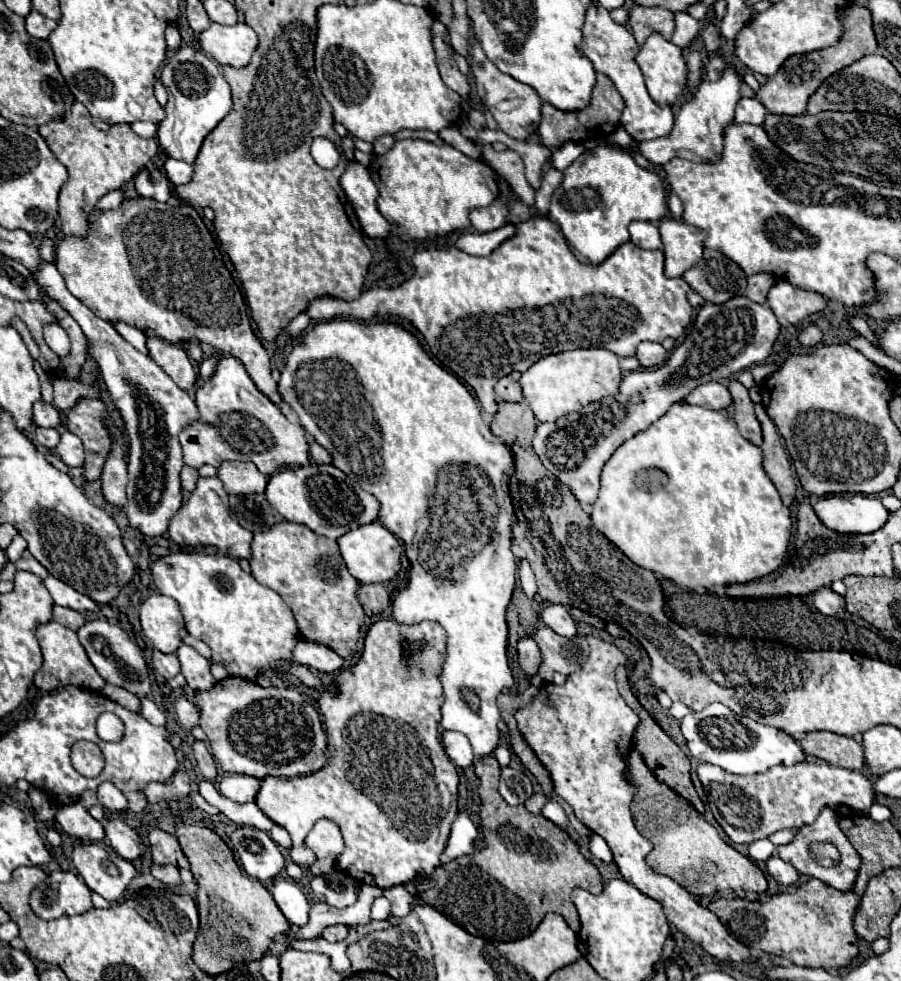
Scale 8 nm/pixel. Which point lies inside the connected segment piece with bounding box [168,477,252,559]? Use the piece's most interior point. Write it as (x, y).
(204, 519)

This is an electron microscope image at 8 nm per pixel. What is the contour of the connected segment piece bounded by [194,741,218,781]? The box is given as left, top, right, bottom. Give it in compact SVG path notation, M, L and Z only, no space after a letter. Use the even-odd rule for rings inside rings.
M196 741L194 743L194 757L196 757L196 763L198 763L198 769L200 773L208 779L208 781L214 781L216 779L216 763L214 763L214 757L208 753L206 745Z

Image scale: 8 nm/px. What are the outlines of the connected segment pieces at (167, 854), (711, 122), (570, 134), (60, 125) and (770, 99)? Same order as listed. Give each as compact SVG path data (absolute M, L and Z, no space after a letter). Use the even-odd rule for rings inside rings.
M148 829L148 839L150 839L150 851L152 851L152 861L158 865L176 865L176 867L188 867L188 859L184 857L178 839L166 831L160 829Z
M726 63L726 69L720 73L720 77L710 83L708 79L702 79L698 89L692 93L690 99L680 107L680 113L676 117L674 129L668 137L652 139L652 141L638 141L636 147L628 147L626 151L634 155L634 151L640 151L652 165L664 165L674 157L690 159L690 161L716 161L722 153L722 135L724 129L734 121L734 107L738 103L740 95L740 81L736 67L732 63Z
M598 73L596 79L598 79L598 83L594 87L592 101L590 101L590 105L584 111L564 113L564 111L558 111L556 107L548 105L548 103L542 105L542 121L538 125L538 137L540 137L542 145L546 145L550 149L560 149L568 141L582 143L582 139L598 139L598 133L602 137L606 137L606 135L616 131L620 115L622 115L622 109L624 109L624 101L622 101L618 89L614 87L614 83L606 75Z
M76 101L70 117L62 121L50 121L38 127L38 133L46 139L50 151L68 169L68 181L58 195L58 213L62 219L64 235L84 237L88 231L88 217L94 205L110 191L126 185L158 151L154 139L138 137L130 125L114 125L108 131L98 131L92 125L88 109Z
M852 5L852 7L842 9L840 21L842 21L844 33L832 47L788 57L784 61L784 65L778 69L778 73L772 75L766 85L760 87L756 97L764 103L764 107L770 113L776 113L776 115L802 115L806 111L810 95L822 85L824 79L828 79L832 73L840 71L842 67L850 65L850 63L854 63L854 61L858 61L866 55L872 55L876 51L878 43L874 39L874 31L872 31L872 17L870 17L870 11L866 7Z

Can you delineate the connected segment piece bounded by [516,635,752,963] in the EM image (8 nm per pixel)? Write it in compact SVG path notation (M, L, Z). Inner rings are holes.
M586 637L588 645L590 645L590 657L586 659L586 663L582 665L580 671L568 675L566 683L562 687L558 685L542 685L540 693L534 697L534 701L516 711L516 721L518 721L518 729L524 735L524 739L530 743L530 747L534 749L534 753L538 755L538 759L542 761L542 765L550 771L552 781L554 781L554 789L556 793L574 809L576 817L594 833L602 835L612 851L614 863L618 865L622 877L626 881L630 881L632 885L636 885L644 895L656 899L662 903L664 913L668 917L668 921L682 931L686 937L690 937L692 941L700 943L712 957L720 959L720 961L750 961L750 953L748 949L738 943L728 929L720 923L720 919L710 913L706 907L702 907L686 889L682 889L678 883L674 883L672 879L654 873L648 865L646 865L646 855L652 851L652 843L642 837L638 833L638 829L634 827L634 819L630 815L630 803L632 803L632 795L634 795L634 787L626 781L624 777L624 769L626 769L626 757L632 751L634 743L632 743L632 735L634 729L638 727L638 715L626 705L626 701L622 699L622 695L616 689L616 681L614 681L614 671L618 665L626 665L626 655L612 643L606 643L598 637Z

